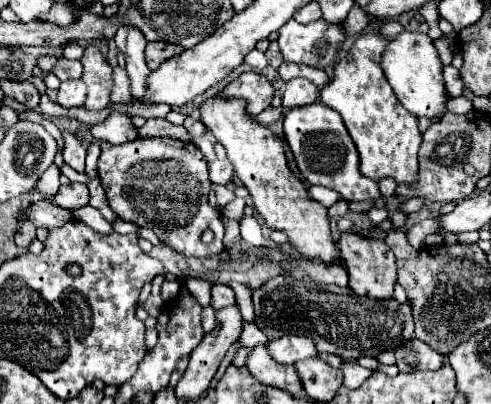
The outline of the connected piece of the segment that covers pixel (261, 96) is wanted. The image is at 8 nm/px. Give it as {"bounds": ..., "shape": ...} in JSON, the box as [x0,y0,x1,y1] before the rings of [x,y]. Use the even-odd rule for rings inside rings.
{"bounds":[220,73,274,115],"shape":[[[242,73],[238,79],[228,83],[220,95],[224,99],[244,99],[246,113],[258,115],[272,103],[274,89],[266,77],[258,73]]]}

